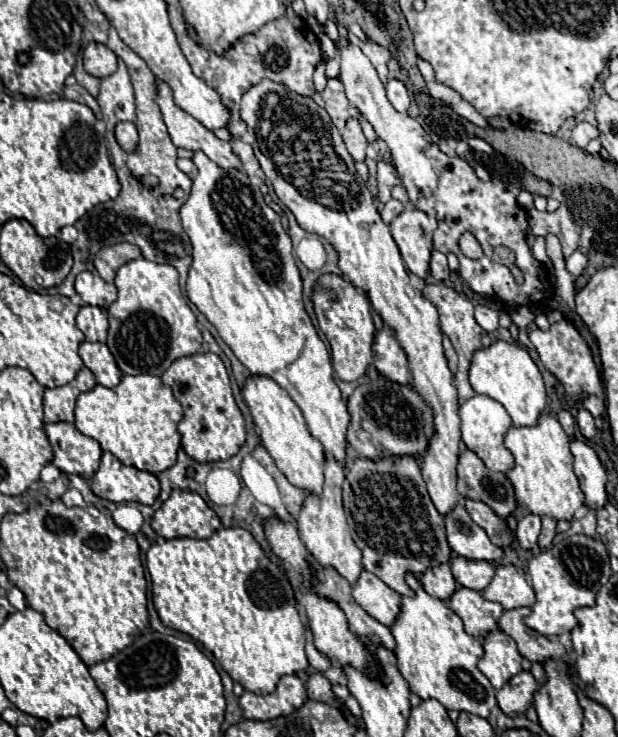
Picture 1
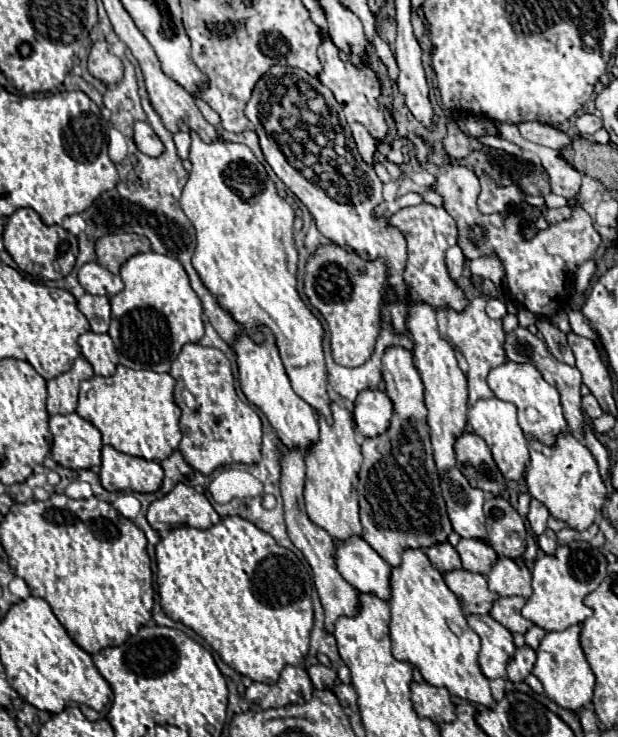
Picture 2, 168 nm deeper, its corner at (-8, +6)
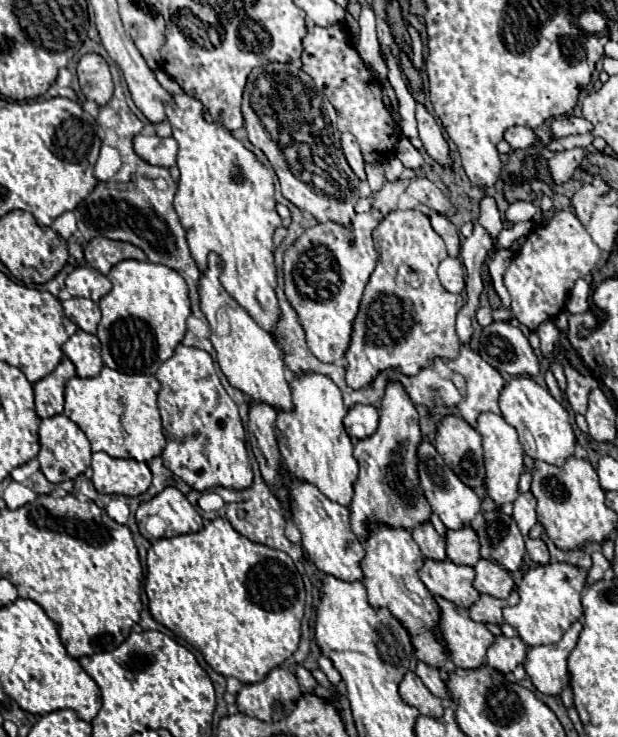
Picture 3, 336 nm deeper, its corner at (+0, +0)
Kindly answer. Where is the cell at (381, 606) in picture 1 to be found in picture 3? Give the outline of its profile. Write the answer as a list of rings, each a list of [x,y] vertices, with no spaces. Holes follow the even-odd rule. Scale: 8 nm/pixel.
[[[291,482],[291,498],[293,498],[293,522],[301,530],[301,546],[313,560],[313,564],[339,580],[345,582],[363,582],[363,570],[361,560],[365,558],[365,548],[355,538],[355,534],[349,530],[349,508],[339,506],[331,502],[325,494],[321,494],[313,484],[301,484]]]

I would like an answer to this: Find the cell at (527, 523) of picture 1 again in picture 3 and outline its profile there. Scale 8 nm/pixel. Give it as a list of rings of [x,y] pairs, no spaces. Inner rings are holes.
[[[531,492],[527,494],[519,494],[519,498],[513,502],[513,518],[521,530],[523,536],[529,534],[529,530],[535,526],[537,522],[537,514],[535,514],[535,498]]]

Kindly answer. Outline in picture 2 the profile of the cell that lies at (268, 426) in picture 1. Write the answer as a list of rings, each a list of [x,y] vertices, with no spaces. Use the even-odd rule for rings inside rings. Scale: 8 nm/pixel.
[[[259,326],[259,332],[265,334],[263,342],[255,342],[247,332],[241,332],[233,344],[237,368],[239,368],[239,386],[241,386],[243,394],[247,396],[247,400],[263,410],[263,414],[267,416],[267,420],[271,422],[279,440],[285,446],[289,446],[289,448],[297,446],[297,448],[305,450],[319,436],[317,414],[305,400],[301,400],[293,392],[289,376],[281,364],[279,350],[275,346],[275,340],[273,340],[273,334],[269,332],[269,328]]]

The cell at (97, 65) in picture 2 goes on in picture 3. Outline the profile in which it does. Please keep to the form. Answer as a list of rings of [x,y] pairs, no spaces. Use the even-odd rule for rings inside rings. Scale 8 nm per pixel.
[[[85,54],[77,64],[77,76],[83,94],[99,106],[113,96],[113,80],[107,62],[99,54]]]

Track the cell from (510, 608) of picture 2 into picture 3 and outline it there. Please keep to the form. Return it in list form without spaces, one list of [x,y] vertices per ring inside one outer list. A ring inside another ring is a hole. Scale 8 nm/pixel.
[[[516,590],[511,593],[511,596],[509,596],[507,600],[499,600],[499,598],[493,598],[493,596],[483,594],[483,596],[479,598],[479,602],[469,608],[469,616],[471,616],[475,622],[481,622],[481,624],[501,626],[501,624],[503,624],[503,614],[501,614],[501,610],[503,610],[505,606],[515,606],[518,602],[519,595]]]

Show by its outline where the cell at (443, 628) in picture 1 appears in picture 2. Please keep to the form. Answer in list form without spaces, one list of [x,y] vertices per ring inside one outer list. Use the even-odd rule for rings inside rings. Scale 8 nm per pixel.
[[[407,548],[401,554],[401,566],[391,568],[391,622],[389,634],[393,642],[393,656],[397,660],[407,660],[421,670],[423,678],[433,686],[443,686],[451,696],[459,696],[469,702],[483,706],[493,706],[489,680],[483,676],[477,656],[479,656],[479,636],[467,626],[461,612],[457,596],[447,588],[441,572],[433,568],[423,550]],[[447,620],[461,628],[461,636],[455,636]]]

